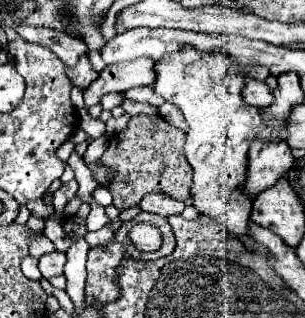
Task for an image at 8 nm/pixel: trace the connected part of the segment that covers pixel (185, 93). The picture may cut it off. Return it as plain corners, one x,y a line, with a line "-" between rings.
183,48
173,56
157,64
159,80
153,90
167,102
181,108
189,124
183,154
193,168
191,198
199,214
213,218
227,236
239,240
247,250
267,258
267,248
249,240
249,214
253,206
253,196
245,190
247,178
247,152
255,140
259,128
263,128
259,108
247,106
241,98
241,90
247,78
247,70
237,68
229,58
209,52
205,60
203,52
193,48

